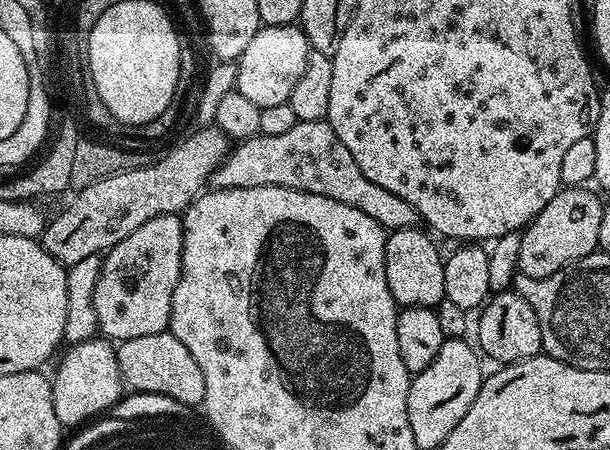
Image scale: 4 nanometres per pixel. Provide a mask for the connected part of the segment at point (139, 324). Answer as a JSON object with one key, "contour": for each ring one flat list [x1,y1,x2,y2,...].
{"contour":[[161,215,144,221,136,233,128,233,111,251,105,252,100,277,92,293,92,305,96,309,98,330,107,340,121,341,132,337,148,337,148,333,160,333,170,326,172,293,180,281,182,272,182,250,184,233,182,220,178,215]]}

